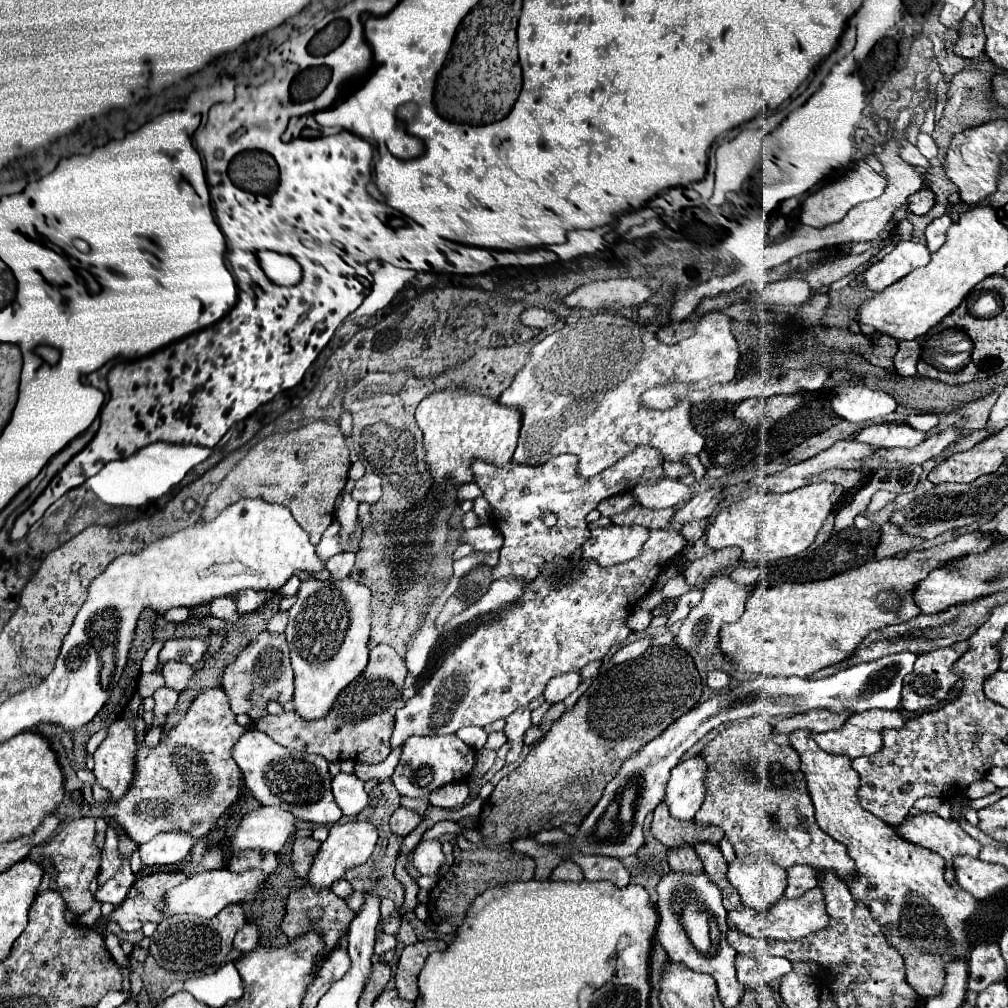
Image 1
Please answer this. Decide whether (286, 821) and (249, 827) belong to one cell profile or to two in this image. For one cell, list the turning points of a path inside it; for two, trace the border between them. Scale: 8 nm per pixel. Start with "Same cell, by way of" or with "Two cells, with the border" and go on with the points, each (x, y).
Same cell, by way of (268, 822)

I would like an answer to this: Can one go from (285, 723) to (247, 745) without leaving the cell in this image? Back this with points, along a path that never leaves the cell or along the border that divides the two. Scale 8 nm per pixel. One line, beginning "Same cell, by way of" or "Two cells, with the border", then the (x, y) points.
Two cells, with the border (252, 726), (260, 730), (260, 732), (265, 732), (268, 736), (271, 736), (278, 744), (288, 748), (289, 751), (319, 754), (328, 760), (329, 763)

